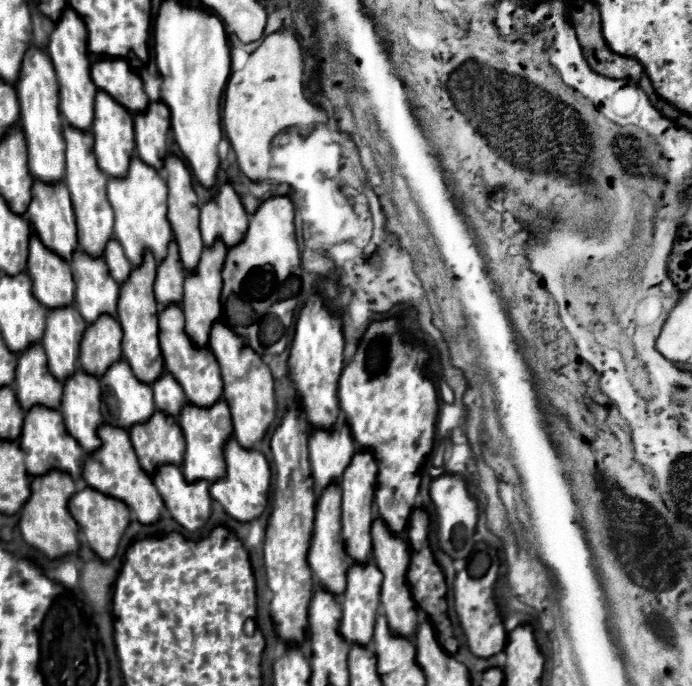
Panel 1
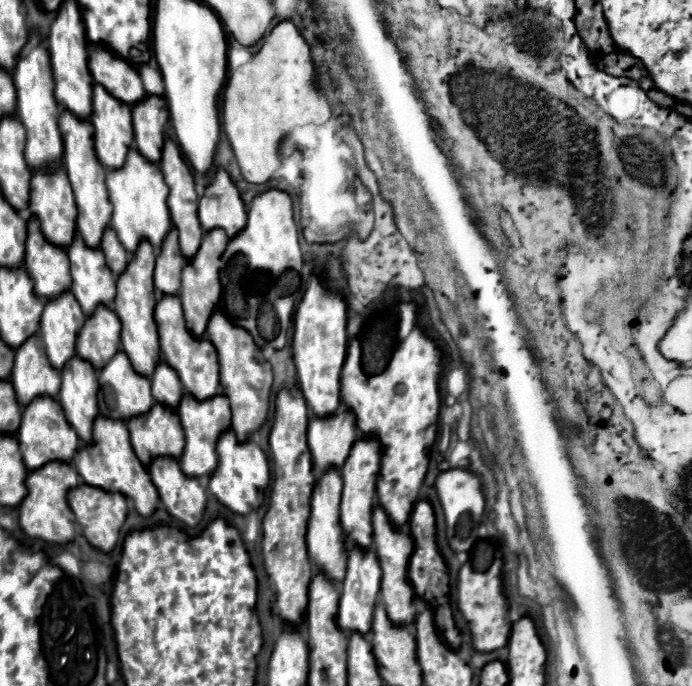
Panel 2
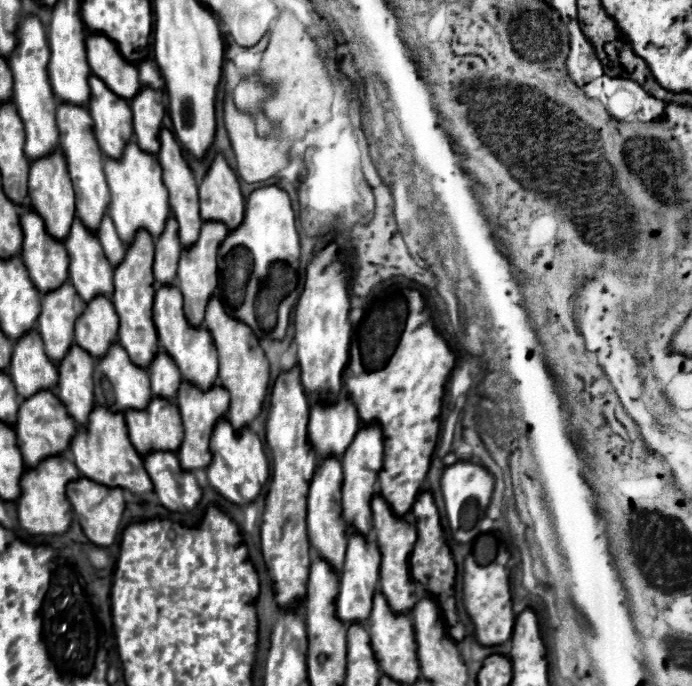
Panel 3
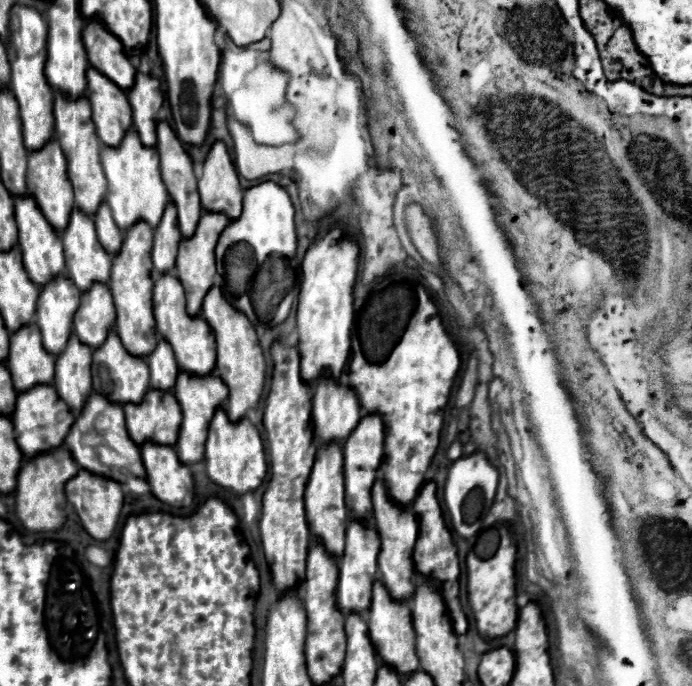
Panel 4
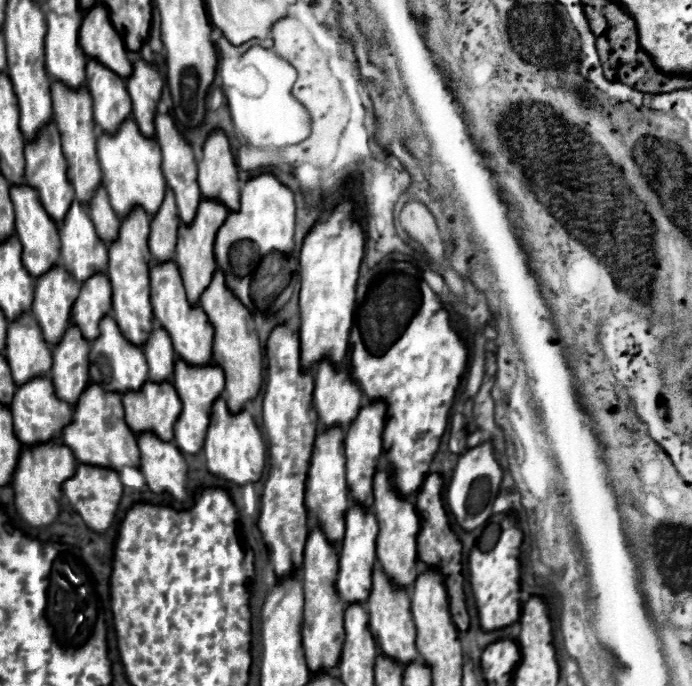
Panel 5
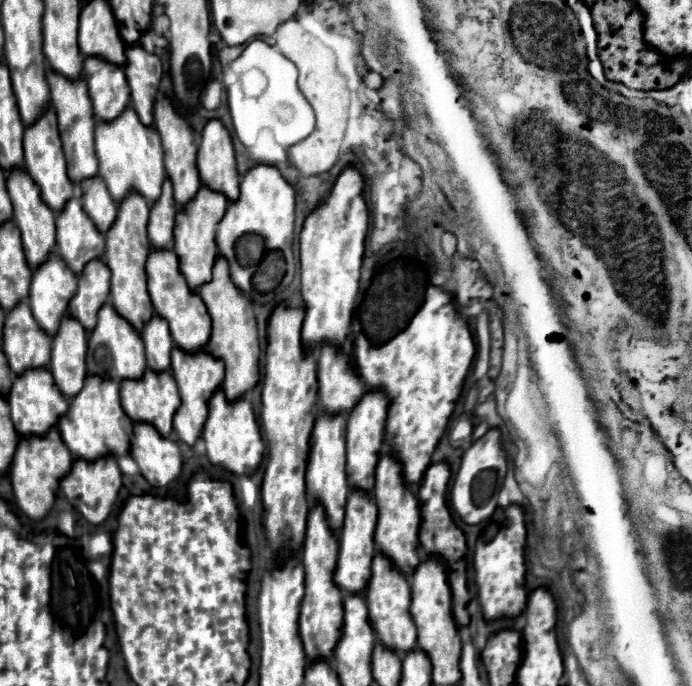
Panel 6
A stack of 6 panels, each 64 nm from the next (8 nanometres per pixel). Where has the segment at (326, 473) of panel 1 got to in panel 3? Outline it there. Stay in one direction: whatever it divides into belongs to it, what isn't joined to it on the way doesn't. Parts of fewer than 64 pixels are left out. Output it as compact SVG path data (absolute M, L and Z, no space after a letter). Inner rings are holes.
M344 392L340 394L340 400L332 404L332 408L324 408L324 404L316 402L310 408L308 438L318 456L334 454L342 458L358 428L360 416Z

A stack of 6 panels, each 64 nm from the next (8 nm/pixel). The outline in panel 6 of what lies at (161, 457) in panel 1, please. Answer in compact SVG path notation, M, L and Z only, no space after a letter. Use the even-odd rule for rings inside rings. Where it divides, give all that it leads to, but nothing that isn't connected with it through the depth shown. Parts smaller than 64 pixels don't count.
M146 368L144 376L140 380L122 380L120 382L120 400L122 400L122 406L124 406L126 414L132 420L146 420L146 422L154 424L154 428L162 436L170 434L174 412L180 406L176 380L170 374L170 370L168 372L152 372L150 368Z

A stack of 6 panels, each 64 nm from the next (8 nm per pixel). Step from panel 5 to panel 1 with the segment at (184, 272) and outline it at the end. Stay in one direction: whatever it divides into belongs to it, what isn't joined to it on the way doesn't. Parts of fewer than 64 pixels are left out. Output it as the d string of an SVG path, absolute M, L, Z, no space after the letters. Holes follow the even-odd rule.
M216 240L210 248L204 248L200 254L200 262L194 272L188 272L184 276L184 296L182 296L182 312L186 318L186 334L192 338L194 344L206 346L210 328L214 320L220 318L222 304L220 304L220 294L222 294L222 264L226 258L226 244L222 240Z

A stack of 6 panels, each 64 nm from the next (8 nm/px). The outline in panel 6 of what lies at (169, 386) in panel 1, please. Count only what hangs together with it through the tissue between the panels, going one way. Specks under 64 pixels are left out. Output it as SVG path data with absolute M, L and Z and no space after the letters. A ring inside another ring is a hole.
M152 314L148 328L144 328L144 352L146 362L152 370L168 370L170 368L170 350L172 350L172 334L168 332L168 324L158 314Z

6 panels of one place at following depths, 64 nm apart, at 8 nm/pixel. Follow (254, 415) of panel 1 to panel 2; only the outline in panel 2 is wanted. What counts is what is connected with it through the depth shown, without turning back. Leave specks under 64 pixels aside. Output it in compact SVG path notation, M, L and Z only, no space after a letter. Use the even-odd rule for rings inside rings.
M214 308L208 324L206 336L216 348L220 362L220 386L222 392L230 398L230 426L240 442L244 442L258 426L264 424L270 406L270 386L272 386L272 368L262 358L262 350L254 344L252 336L244 328L236 328L220 308Z

